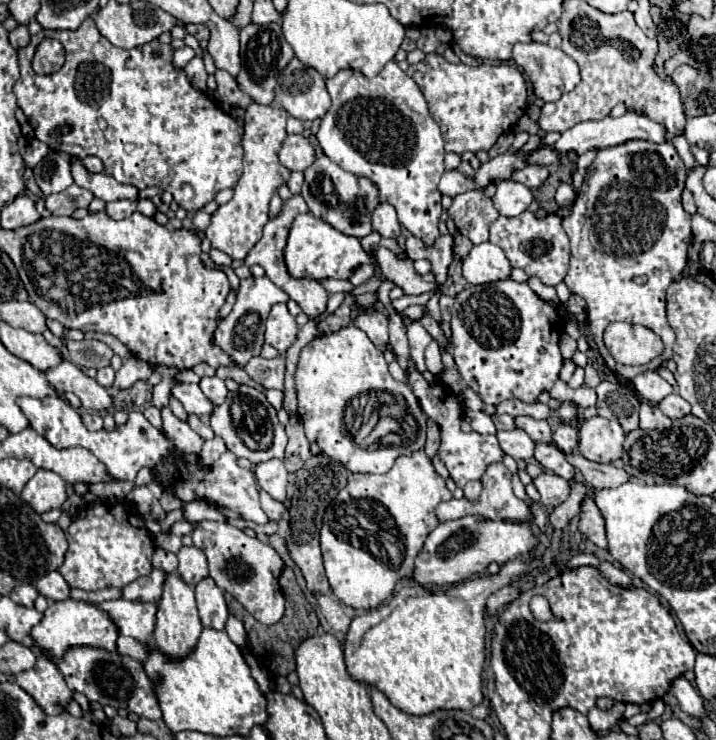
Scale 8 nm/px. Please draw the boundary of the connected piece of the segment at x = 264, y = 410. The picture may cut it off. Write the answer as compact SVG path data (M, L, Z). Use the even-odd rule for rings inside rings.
M240 386L236 392L228 392L226 402L214 408L210 426L214 434L226 442L226 448L230 452L248 458L252 464L268 462L270 458L278 460L284 458L284 448L286 448L284 426L278 422L276 410L266 400L266 396L252 386Z

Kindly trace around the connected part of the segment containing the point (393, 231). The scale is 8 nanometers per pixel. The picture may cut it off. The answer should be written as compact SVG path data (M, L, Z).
M382 202L382 204L374 210L372 228L374 228L380 236L398 238L398 236L400 236L400 222L398 222L398 218L396 218L396 210L394 210L390 204L384 204L384 202Z

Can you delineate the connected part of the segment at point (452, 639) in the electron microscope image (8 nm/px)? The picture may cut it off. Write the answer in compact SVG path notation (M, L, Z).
M558 538L550 544L550 548L548 548L548 552L544 554L542 560L532 560L532 562L528 562L528 560L512 560L512 562L508 562L506 566L502 566L496 576L464 580L464 582L458 582L458 584L450 586L448 590L438 590L438 592L434 592L434 590L418 584L404 586L404 590L400 590L400 592L392 598L392 602L396 602L396 598L400 598L400 604L398 604L386 618L382 618L380 622L370 624L370 618L366 618L366 614L355 617L352 620L348 630L348 636L346 636L346 646L344 646L344 656L346 656L346 666L348 666L350 676L356 678L358 682L366 682L366 684L376 686L378 690L382 690L382 694L384 694L396 708L400 708L400 710L406 712L406 714L430 714L430 712L434 712L434 710L470 710L470 708L474 708L474 706L480 704L482 698L484 698L484 696L482 696L482 678L480 678L480 674L482 674L484 658L486 658L486 656L484 656L484 636L486 636L486 628L484 628L484 608L486 608L486 598L488 598L494 590L498 590L498 588L502 588L502 586L506 586L506 584L510 584L510 582L516 582L518 576L522 576L524 572L528 572L528 570L532 570L532 568L538 568L538 566L548 566L548 564L552 564L554 558L556 558L556 554L558 554L556 550L558 550Z

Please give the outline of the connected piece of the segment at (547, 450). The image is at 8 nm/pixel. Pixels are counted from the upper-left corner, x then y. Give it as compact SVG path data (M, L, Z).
M536 442L536 448L534 448L534 458L546 468L546 470L552 470L554 474L562 476L564 480L574 480L574 468L572 464L568 464L566 456L554 446L554 444L542 444L542 442Z

